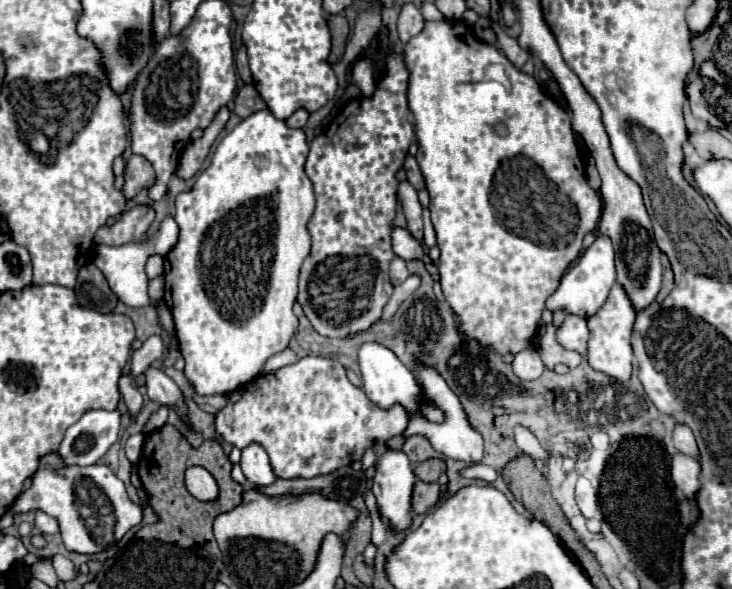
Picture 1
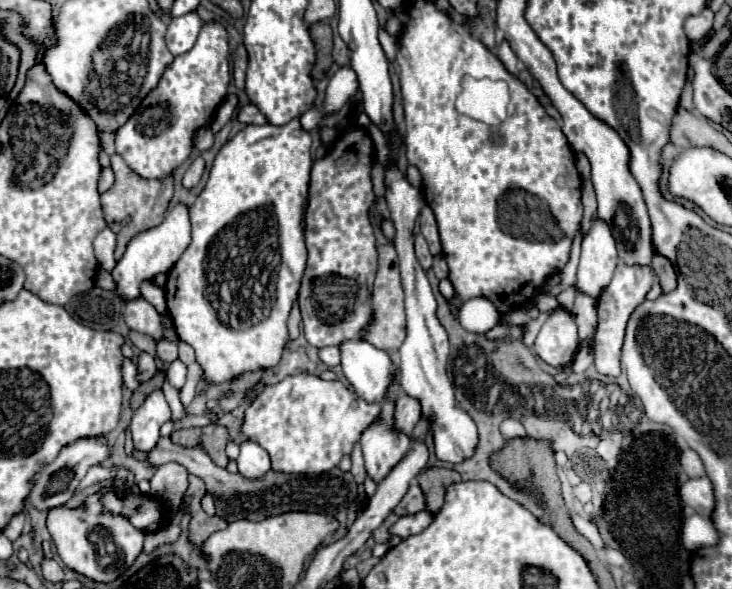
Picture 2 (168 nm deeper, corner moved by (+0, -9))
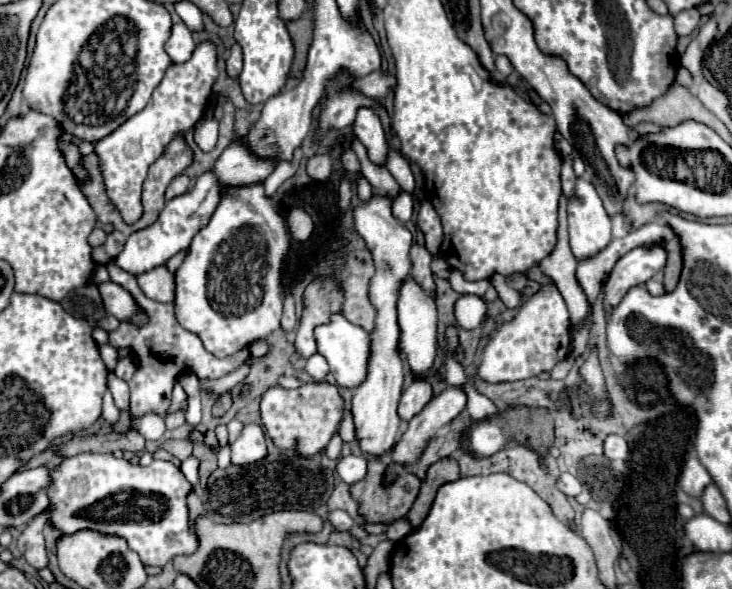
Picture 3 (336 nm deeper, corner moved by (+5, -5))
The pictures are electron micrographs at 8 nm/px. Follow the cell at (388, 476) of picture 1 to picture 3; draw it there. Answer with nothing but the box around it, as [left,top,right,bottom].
[351,197,411,457]

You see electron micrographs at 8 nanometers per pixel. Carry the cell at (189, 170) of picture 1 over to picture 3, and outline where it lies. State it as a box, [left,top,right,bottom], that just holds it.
[167,175,189,199]

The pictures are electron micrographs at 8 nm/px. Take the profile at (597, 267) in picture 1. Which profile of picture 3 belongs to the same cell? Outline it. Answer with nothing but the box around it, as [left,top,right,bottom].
[567,181,611,261]

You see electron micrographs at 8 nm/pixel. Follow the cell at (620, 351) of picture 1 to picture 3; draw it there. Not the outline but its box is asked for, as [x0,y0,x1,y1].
[603,245,667,315]

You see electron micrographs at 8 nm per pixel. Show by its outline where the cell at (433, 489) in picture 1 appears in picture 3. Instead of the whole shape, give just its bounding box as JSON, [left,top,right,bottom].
[351,459,421,523]

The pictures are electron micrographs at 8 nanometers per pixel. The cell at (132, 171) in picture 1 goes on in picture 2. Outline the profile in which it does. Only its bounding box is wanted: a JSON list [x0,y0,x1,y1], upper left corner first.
[100,155,174,259]

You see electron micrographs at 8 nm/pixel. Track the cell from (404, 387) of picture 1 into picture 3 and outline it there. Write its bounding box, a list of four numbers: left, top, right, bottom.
[315,315,371,389]

